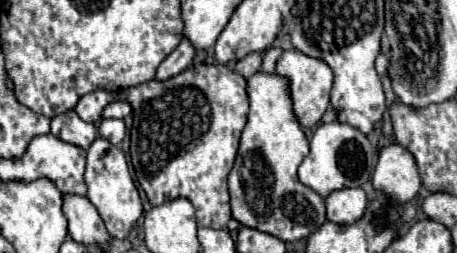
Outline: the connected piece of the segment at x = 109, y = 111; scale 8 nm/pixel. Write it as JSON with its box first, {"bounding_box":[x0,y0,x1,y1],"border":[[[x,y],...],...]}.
{"bounding_box":[102,101,130,119],"border":[[[116,101],[116,103],[110,103],[104,111],[102,111],[102,119],[110,119],[110,117],[116,117],[116,119],[124,119],[126,115],[130,115],[130,105],[126,105],[124,101]]]}

